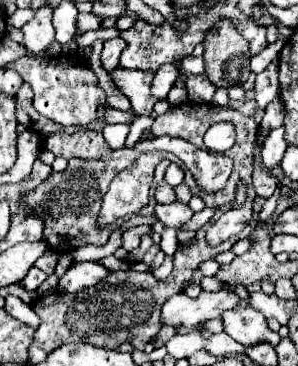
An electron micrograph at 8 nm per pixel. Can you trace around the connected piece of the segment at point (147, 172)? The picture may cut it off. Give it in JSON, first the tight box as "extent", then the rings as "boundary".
{"extent":[99,151,193,227],"boundary":[[[154,151],[147,153],[143,159],[135,161],[131,167],[127,167],[123,173],[119,173],[111,185],[109,191],[103,197],[103,207],[99,215],[99,227],[105,227],[111,221],[117,221],[129,213],[139,213],[149,203],[151,181],[153,181],[153,165],[156,166],[163,159],[170,159],[185,171],[185,185],[189,187],[193,183],[193,177],[182,162],[169,152]]]}

